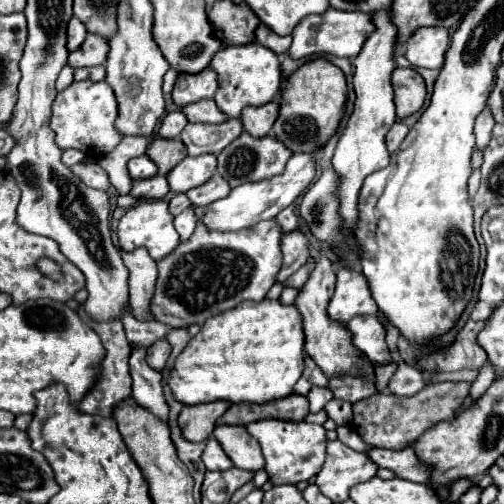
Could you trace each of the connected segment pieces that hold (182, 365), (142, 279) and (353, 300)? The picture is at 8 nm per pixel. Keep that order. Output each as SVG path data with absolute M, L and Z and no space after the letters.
M264 299L260 303L244 301L234 309L210 317L196 337L190 339L186 349L178 355L174 369L170 371L170 389L180 403L198 405L218 399L228 399L232 403L266 403L292 395L296 381L302 377L304 369L304 331L302 315L294 305L282 305L282 301Z
M136 249L134 253L122 251L122 259L130 271L130 307L134 317L138 321L154 321L154 315L150 313L150 301L158 281L156 263L150 259L146 249Z
M338 269L338 281L334 297L328 305L328 315L334 321L348 323L358 315L376 315L378 307L372 299L368 281L362 271Z

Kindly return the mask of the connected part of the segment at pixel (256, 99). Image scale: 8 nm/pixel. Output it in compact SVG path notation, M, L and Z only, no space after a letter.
M248 43L240 47L234 45L222 47L214 55L210 67L218 75L218 89L214 93L214 103L218 103L218 109L226 117L240 117L240 111L244 107L268 103L280 91L280 61L270 49L258 43Z

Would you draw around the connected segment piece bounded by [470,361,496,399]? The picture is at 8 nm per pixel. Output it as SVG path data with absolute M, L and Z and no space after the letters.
M486 361L486 365L482 365L482 369L480 369L476 381L474 381L472 387L470 387L470 397L472 397L472 399L478 399L478 397L488 389L488 385L494 381L494 377L496 377L496 369L490 367L490 363Z

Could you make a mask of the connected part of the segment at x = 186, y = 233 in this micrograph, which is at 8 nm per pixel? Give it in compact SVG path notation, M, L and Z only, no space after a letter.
M188 207L186 211L182 211L176 219L174 219L176 231L180 235L180 241L188 241L196 229L196 217L194 217L194 209Z

